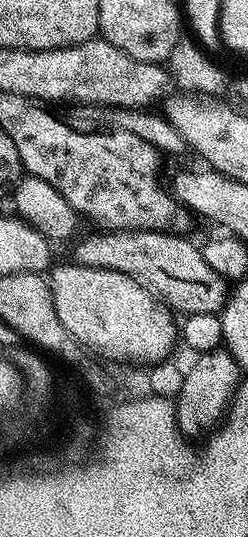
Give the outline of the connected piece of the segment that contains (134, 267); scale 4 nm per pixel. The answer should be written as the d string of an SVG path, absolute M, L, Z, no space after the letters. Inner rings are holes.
M119 229L85 237L73 249L72 260L83 267L119 271L145 285L170 309L181 315L220 314L231 296L230 282L203 259L200 248L173 231ZM181 312L181 313L180 313Z

